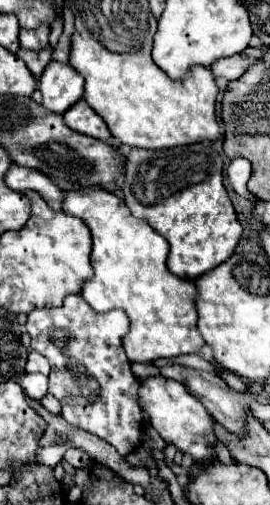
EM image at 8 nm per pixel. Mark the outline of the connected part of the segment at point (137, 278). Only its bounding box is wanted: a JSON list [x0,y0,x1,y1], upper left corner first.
[62,187,204,363]

